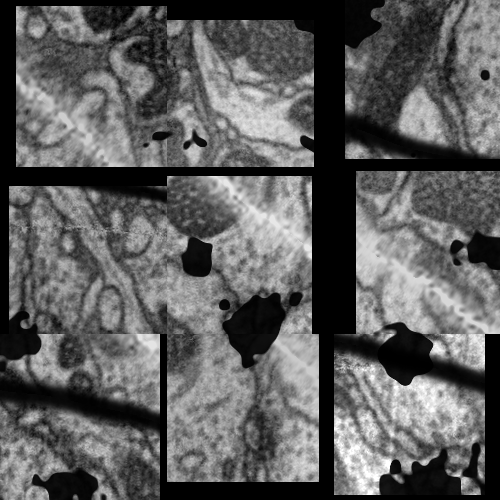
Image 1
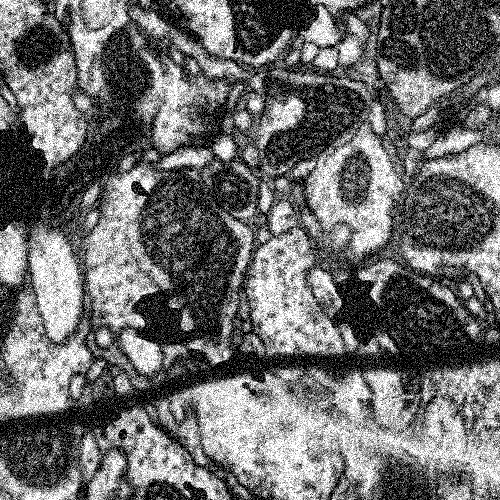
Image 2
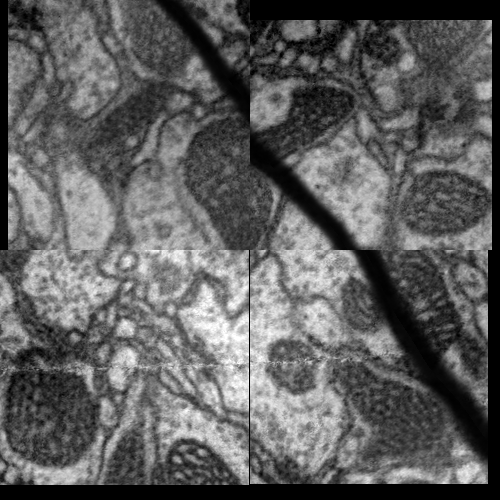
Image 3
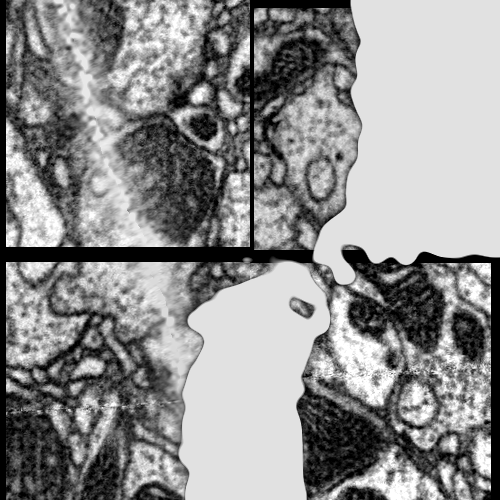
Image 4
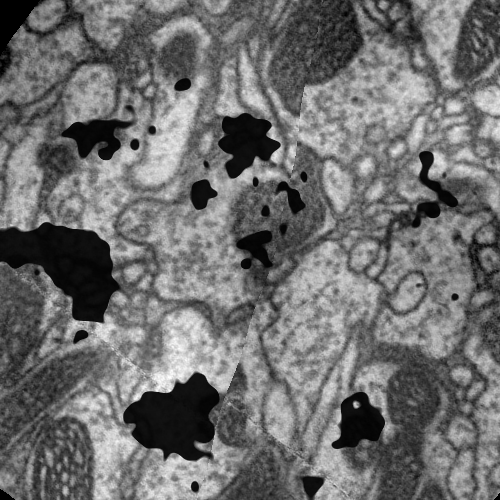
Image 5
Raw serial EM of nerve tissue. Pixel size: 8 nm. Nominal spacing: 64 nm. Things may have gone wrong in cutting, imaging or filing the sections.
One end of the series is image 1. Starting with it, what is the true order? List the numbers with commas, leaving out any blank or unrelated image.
1, 2, 3, 4, 5

